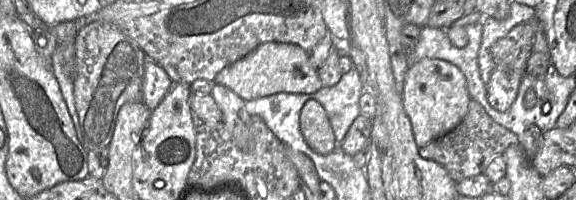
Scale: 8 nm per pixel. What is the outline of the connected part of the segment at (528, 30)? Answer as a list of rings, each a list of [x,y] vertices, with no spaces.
[[[534,18],[516,25],[491,47],[491,56],[496,64],[486,85],[489,104],[499,112],[506,112],[514,103],[522,77],[526,73],[527,60],[532,53],[532,45],[539,20]]]

